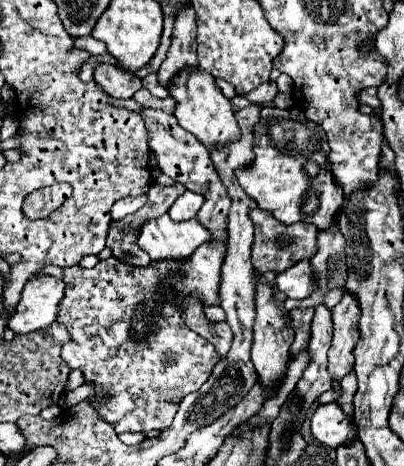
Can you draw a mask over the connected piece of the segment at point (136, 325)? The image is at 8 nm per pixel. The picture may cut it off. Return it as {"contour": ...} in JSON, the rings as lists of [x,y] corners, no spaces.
{"contour":[[[212,237],[206,245],[200,245],[188,259],[172,259],[178,265],[168,273],[162,273],[158,269],[160,261],[154,261],[148,267],[134,267],[116,257],[100,261],[92,269],[86,269],[82,265],[64,267],[62,281],[66,283],[66,293],[60,305],[58,321],[70,329],[72,341],[62,347],[62,359],[66,359],[72,369],[80,369],[86,381],[94,381],[100,391],[108,391],[112,395],[112,399],[106,401],[106,405],[98,407],[98,411],[108,423],[114,425],[118,433],[148,433],[154,429],[168,429],[184,395],[200,389],[208,381],[214,365],[220,361],[214,345],[210,345],[204,337],[194,333],[184,323],[182,299],[196,297],[204,305],[220,303],[218,289],[226,245],[226,239]]]}

